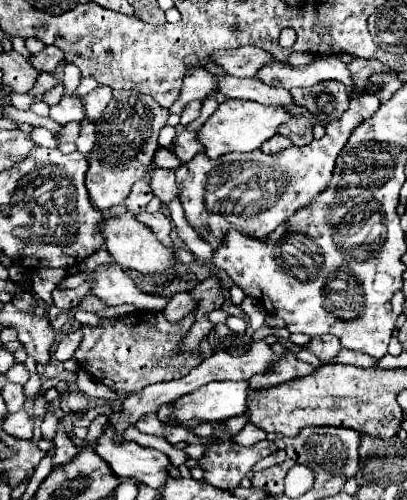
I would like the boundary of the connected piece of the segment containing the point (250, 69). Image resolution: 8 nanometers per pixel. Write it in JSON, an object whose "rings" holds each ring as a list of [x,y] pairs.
{"rings":[[[246,45],[246,47],[238,47],[236,51],[220,51],[216,55],[212,55],[212,61],[216,65],[220,65],[228,75],[234,77],[256,77],[256,73],[260,71],[260,67],[266,67],[270,63],[274,63],[274,55],[268,55],[268,51],[254,47],[254,45]]]}

